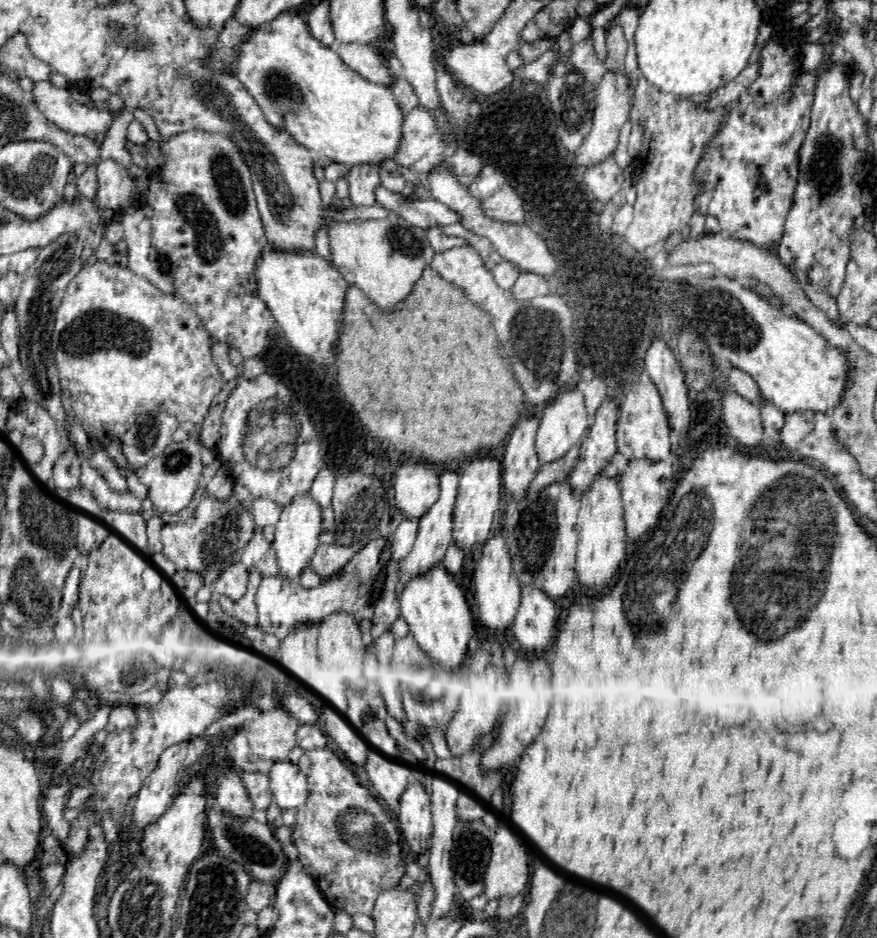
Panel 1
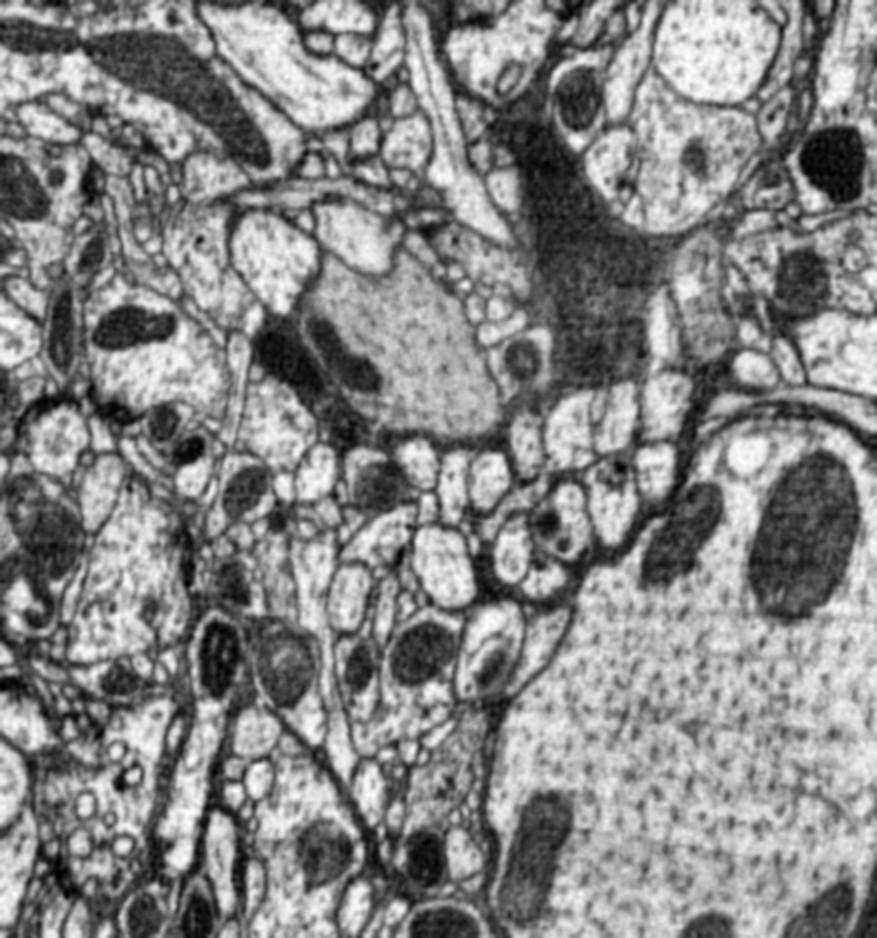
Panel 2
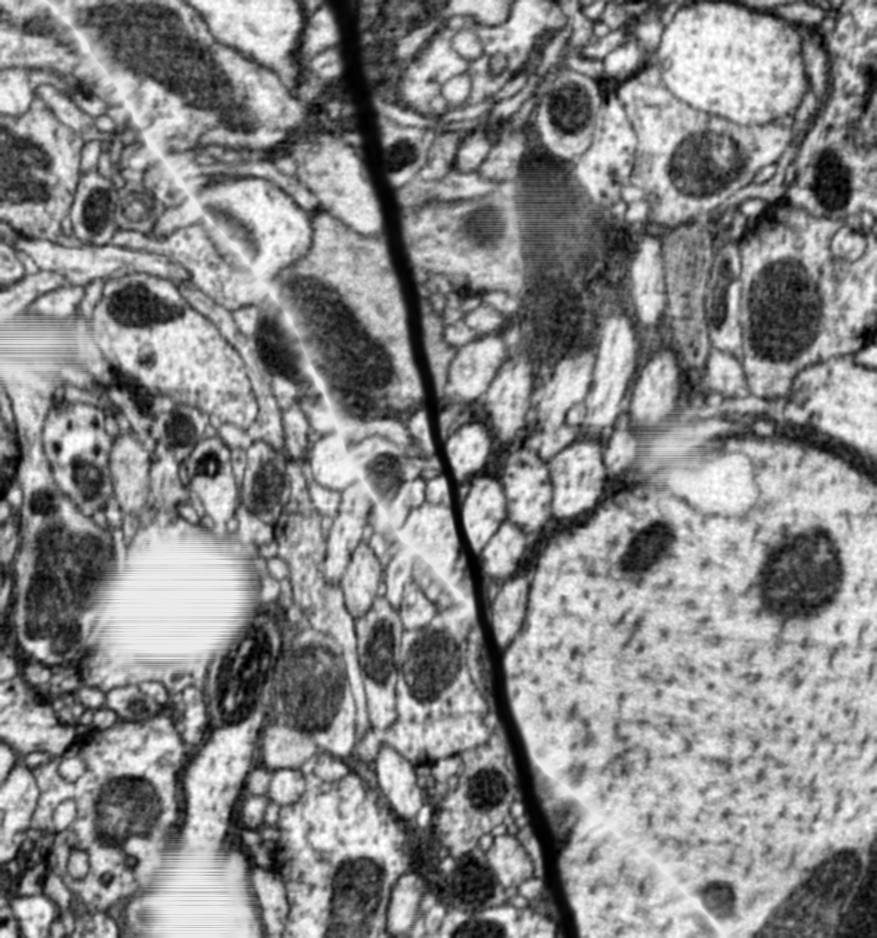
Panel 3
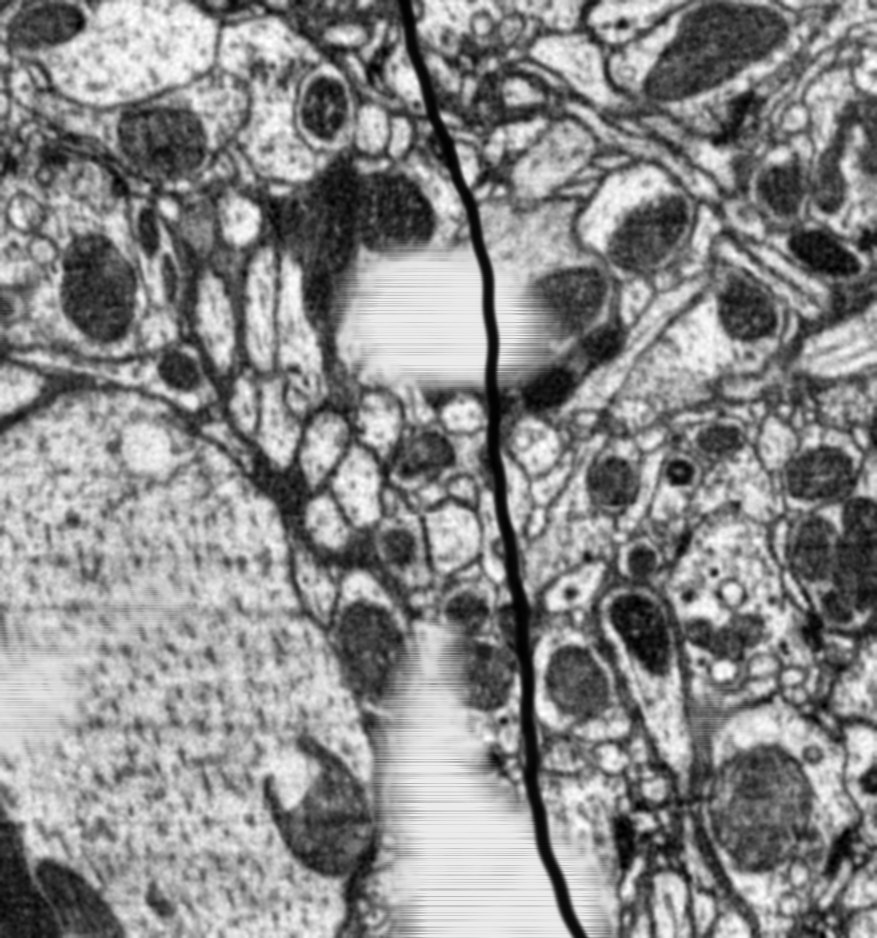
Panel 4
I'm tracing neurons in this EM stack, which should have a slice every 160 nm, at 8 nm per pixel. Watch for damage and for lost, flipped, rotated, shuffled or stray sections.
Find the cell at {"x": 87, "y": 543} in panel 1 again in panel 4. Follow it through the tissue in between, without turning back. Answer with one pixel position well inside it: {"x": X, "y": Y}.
{"x": 776, "y": 444}

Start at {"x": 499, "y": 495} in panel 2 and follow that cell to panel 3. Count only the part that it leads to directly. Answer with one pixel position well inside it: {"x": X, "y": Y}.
{"x": 465, "y": 453}

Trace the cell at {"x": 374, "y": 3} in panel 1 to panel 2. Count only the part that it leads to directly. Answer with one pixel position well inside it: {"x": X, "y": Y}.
{"x": 338, "y": 13}

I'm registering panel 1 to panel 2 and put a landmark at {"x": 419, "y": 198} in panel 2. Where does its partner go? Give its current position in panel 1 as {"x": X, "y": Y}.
{"x": 421, "y": 205}

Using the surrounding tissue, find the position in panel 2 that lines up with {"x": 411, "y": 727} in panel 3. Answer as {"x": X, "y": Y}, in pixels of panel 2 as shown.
{"x": 385, "y": 713}

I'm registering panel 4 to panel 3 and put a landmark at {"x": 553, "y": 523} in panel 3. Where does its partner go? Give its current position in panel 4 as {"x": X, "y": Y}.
{"x": 284, "y": 513}

